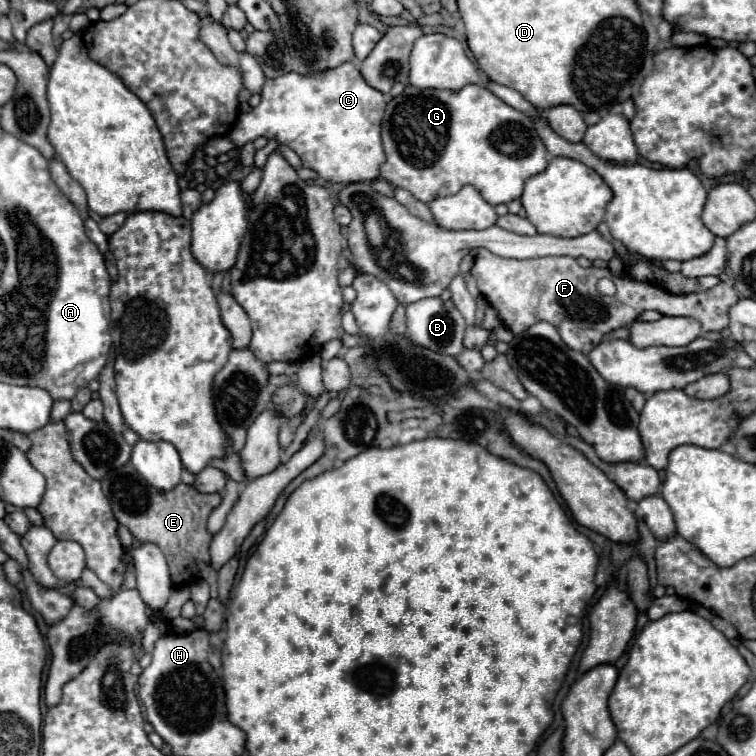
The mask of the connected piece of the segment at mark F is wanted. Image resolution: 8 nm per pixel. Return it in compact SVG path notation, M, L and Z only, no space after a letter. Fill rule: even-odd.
M478 249L472 271L480 293L496 309L502 323L520 335L526 327L548 321L554 325L562 341L584 355L590 353L610 331L630 325L642 311L658 311L662 315L684 315L694 317L702 323L704 331L724 331L728 327L728 309L738 303L738 295L730 281L722 281L716 287L702 293L674 295L654 283L636 283L612 275L610 269L590 267L584 269L574 257L538 257L538 259L506 259L490 253L488 249ZM600 277L610 277L618 293L614 297L602 297L596 289Z

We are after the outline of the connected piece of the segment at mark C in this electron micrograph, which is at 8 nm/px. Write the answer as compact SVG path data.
M354 61L320 73L302 75L292 71L266 79L260 95L260 105L242 113L228 133L236 149L256 137L268 137L288 145L302 159L302 167L316 171L324 181L356 183L378 177L378 167L384 163L380 121L386 97L364 81Z

